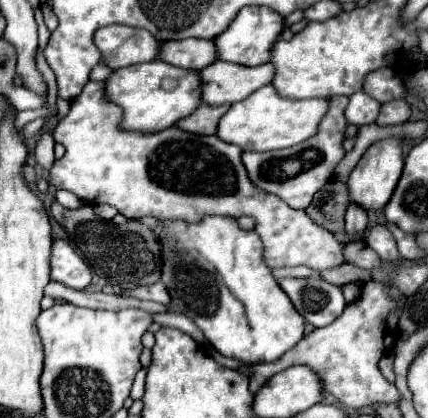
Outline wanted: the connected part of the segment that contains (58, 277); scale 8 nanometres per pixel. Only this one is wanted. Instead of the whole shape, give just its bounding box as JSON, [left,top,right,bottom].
[51,239,91,289]

